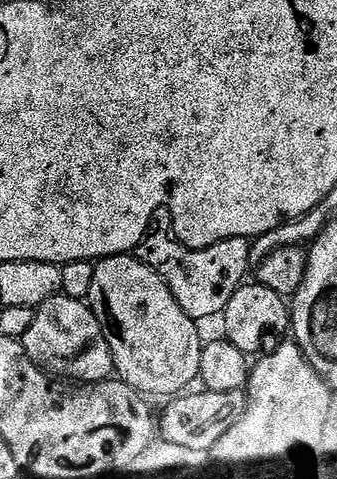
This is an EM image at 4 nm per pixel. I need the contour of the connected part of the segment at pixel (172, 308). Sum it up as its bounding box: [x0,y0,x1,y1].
[95,254,205,398]

